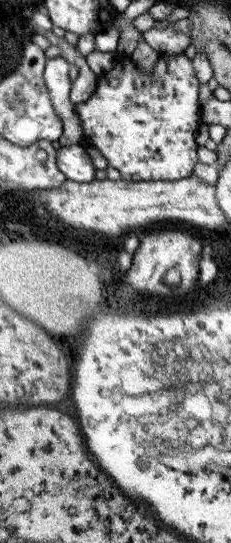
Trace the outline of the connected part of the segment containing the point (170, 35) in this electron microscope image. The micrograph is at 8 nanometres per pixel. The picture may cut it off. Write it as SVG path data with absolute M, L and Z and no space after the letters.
M187 18L173 22L164 29L161 26L153 25L149 30L142 32L142 36L144 37L144 41L150 44L160 54L178 55L185 53L187 46L193 42L190 37L190 28L191 21Z

